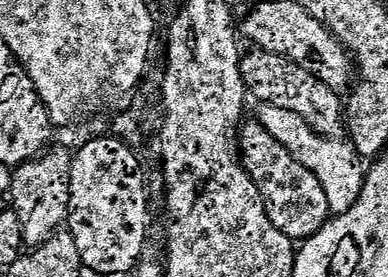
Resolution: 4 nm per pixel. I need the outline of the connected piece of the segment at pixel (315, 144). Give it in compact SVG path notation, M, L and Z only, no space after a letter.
M265 101L254 102L254 120L261 125L272 138L283 146L293 157L293 160L302 168L312 171L319 179L324 194L327 195L330 214L337 216L345 214L358 201L364 185L364 170L360 169L360 162L348 147L346 142L327 140L320 137L309 125L303 123L295 112L267 104Z

